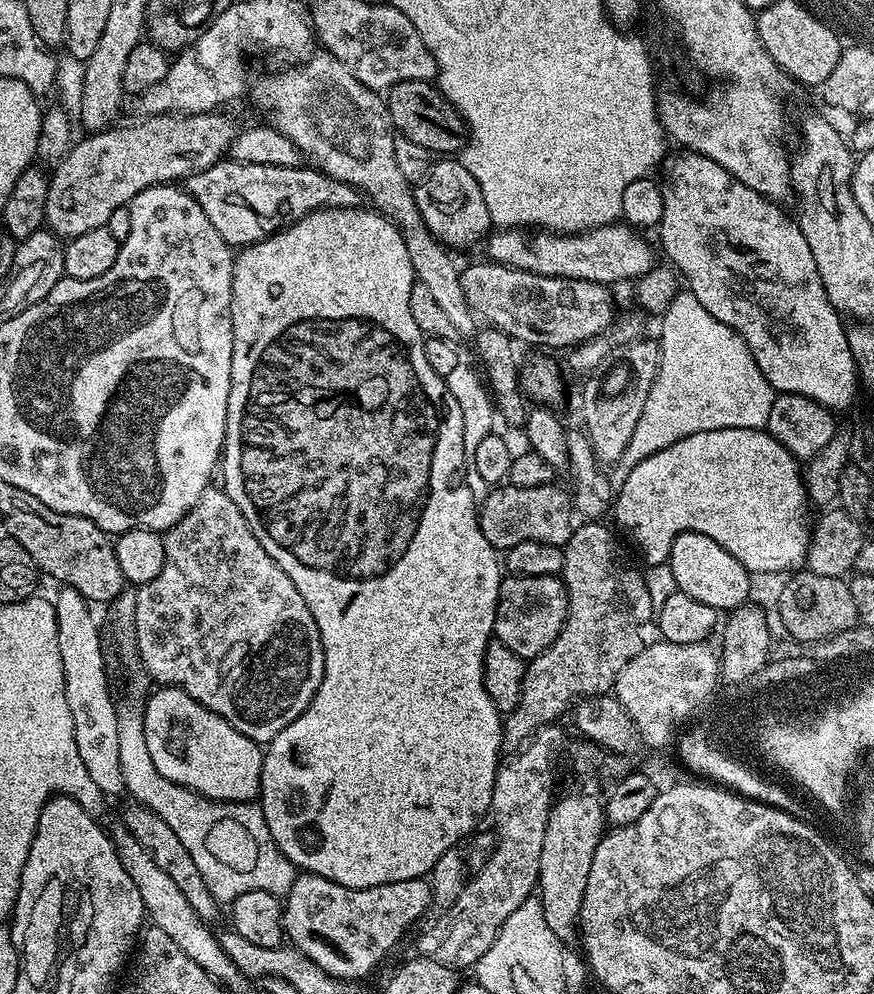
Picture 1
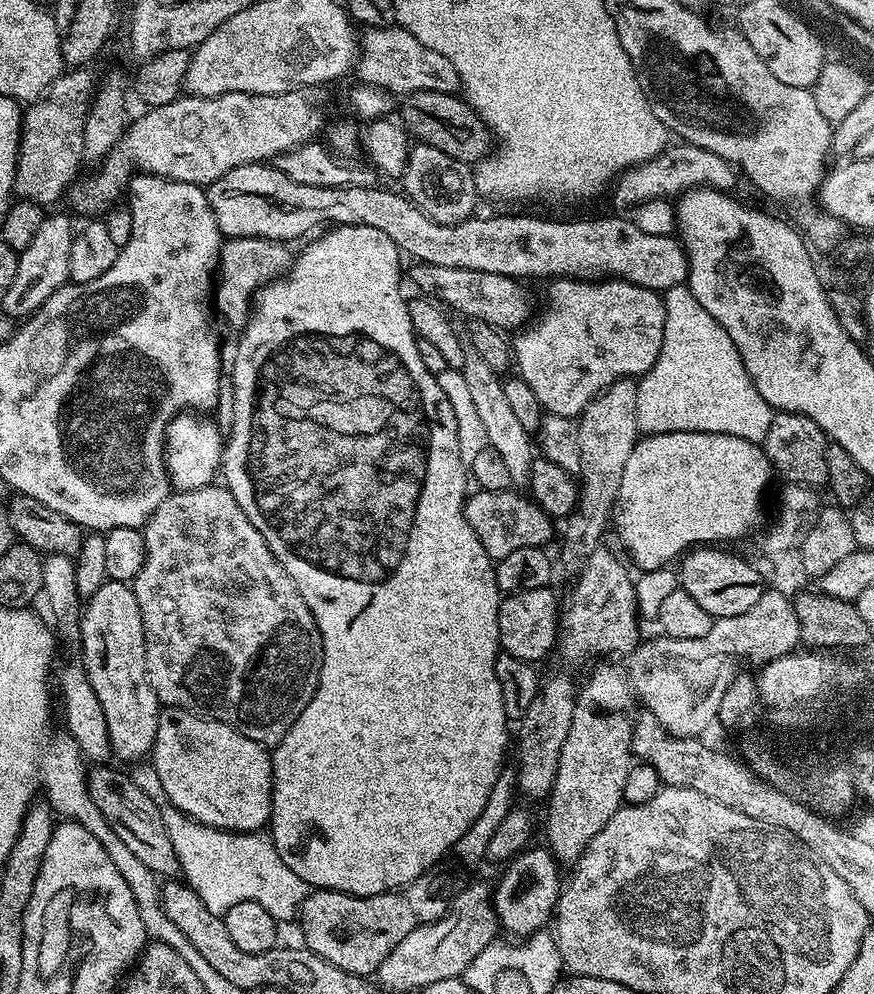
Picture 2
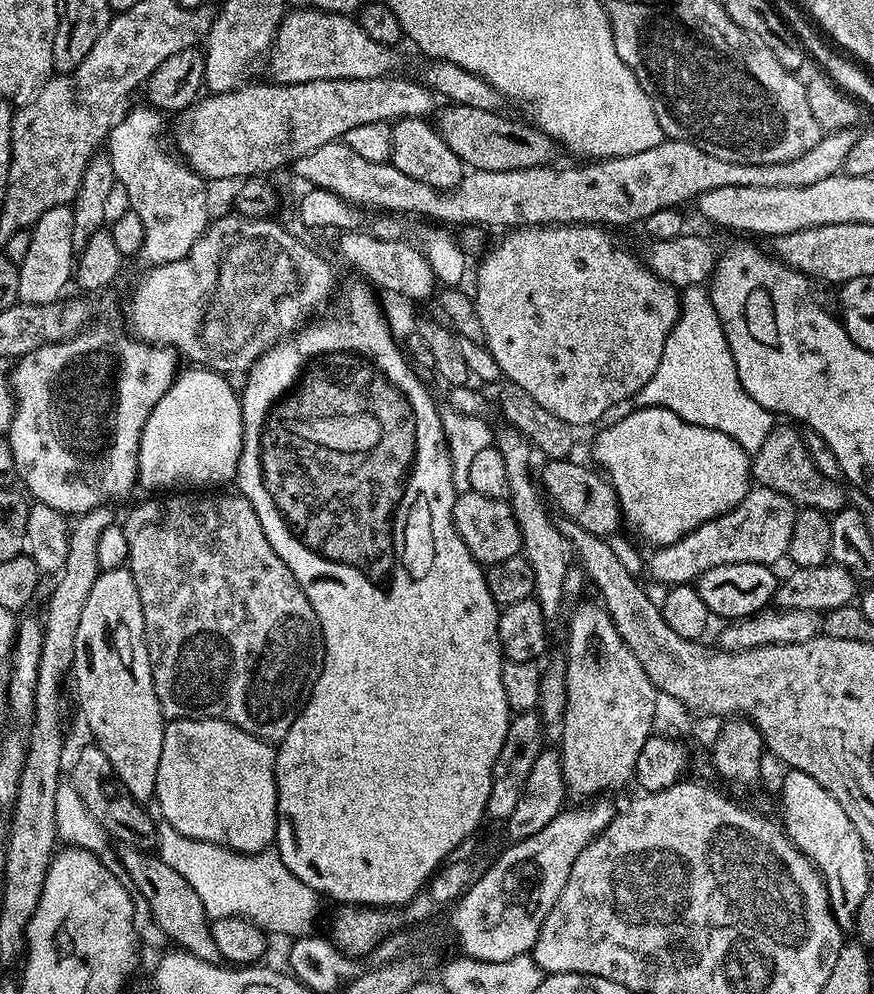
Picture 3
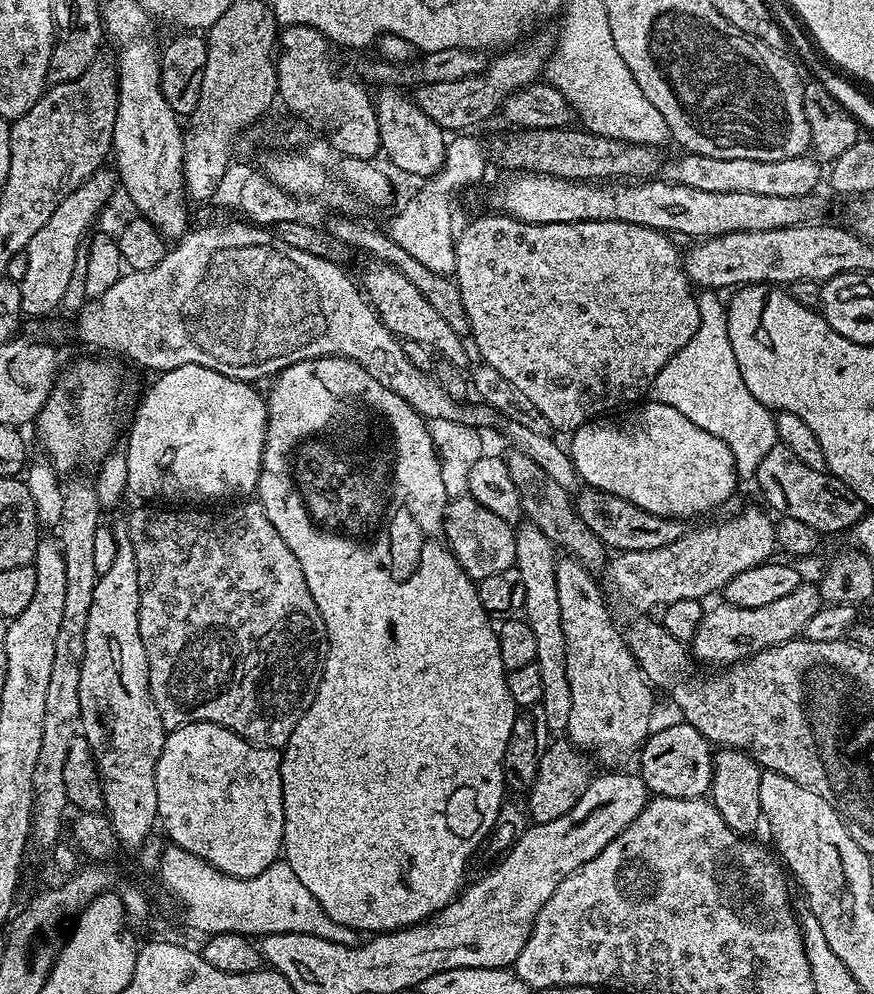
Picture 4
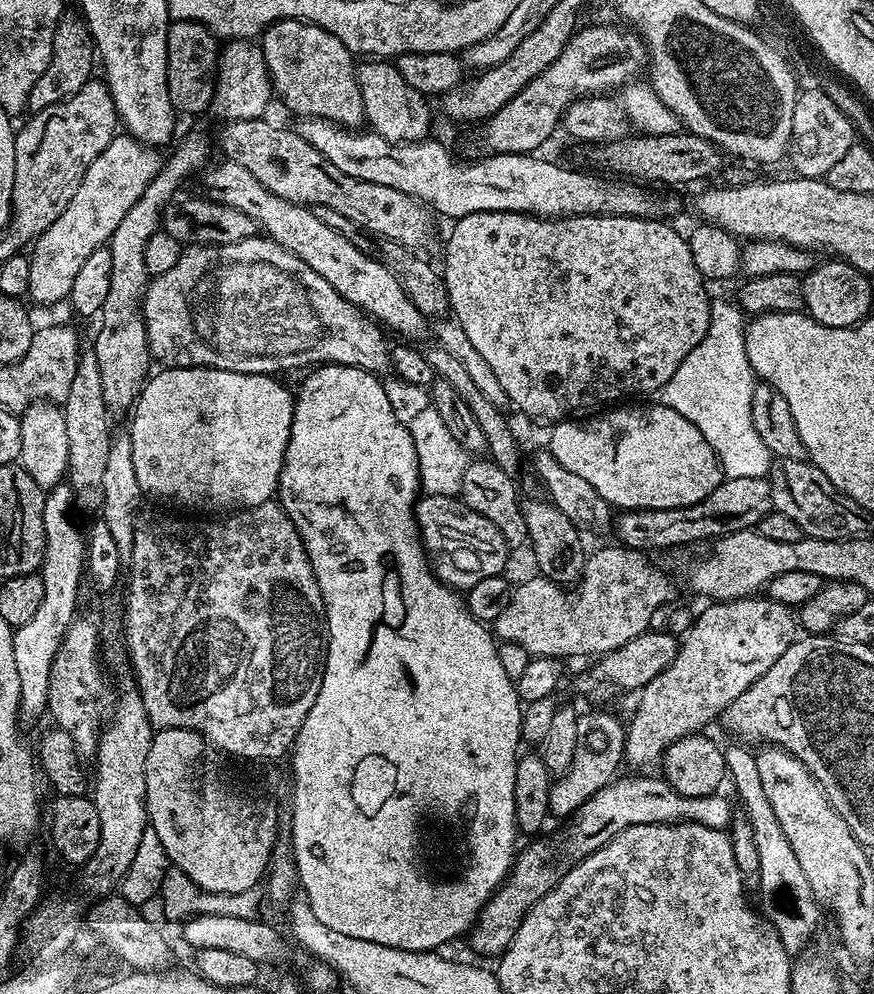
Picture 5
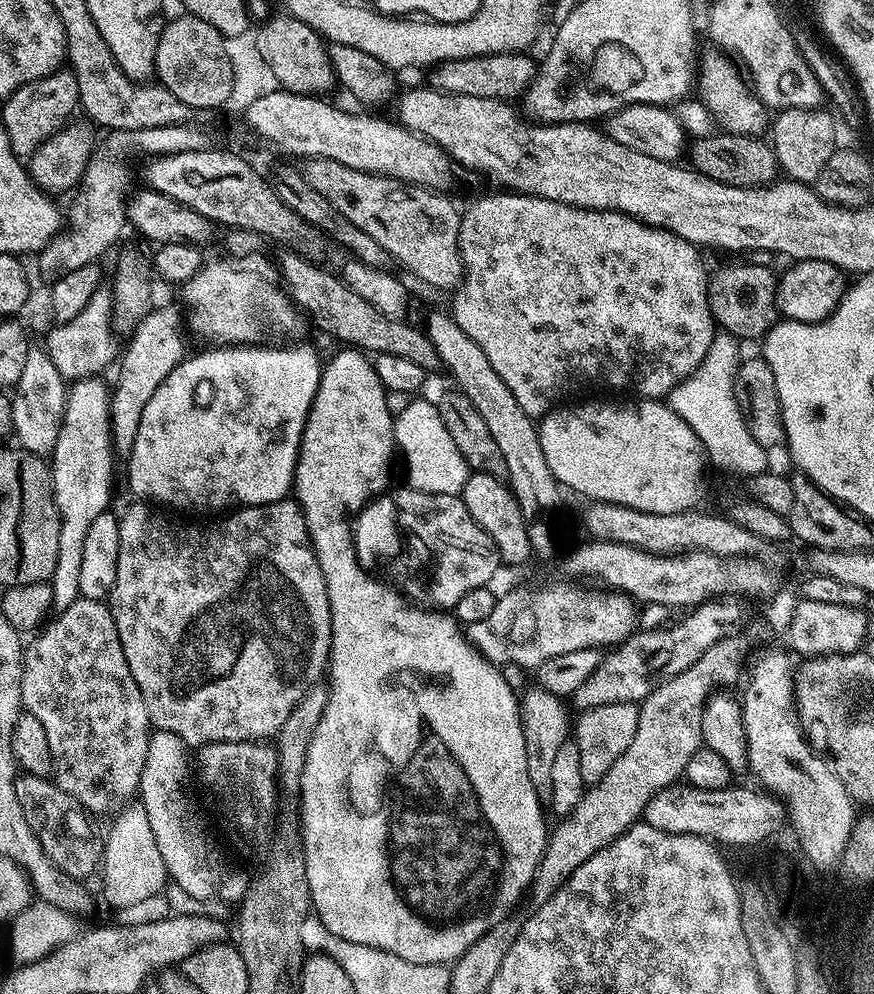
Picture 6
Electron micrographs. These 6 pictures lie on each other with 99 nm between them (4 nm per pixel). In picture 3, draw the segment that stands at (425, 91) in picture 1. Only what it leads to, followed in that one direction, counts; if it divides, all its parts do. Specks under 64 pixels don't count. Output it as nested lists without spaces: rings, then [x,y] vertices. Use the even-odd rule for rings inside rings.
[[[449,103],[444,108],[441,107],[434,116],[434,127],[437,134],[458,154],[458,158],[464,165],[472,170],[490,170],[491,172],[501,172],[502,170],[522,170],[523,168],[543,168],[549,163],[548,160],[555,152],[558,152],[557,145],[540,128],[531,123],[523,124],[520,120],[507,120],[500,112],[487,112],[471,108],[465,104]]]

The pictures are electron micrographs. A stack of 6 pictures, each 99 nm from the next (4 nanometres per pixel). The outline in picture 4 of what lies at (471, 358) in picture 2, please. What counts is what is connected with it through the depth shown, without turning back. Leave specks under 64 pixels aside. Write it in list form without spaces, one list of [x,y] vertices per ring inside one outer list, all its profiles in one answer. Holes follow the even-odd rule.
[[[521,523],[516,528],[515,568],[522,574],[526,586],[526,602],[522,613],[534,630],[534,642],[538,649],[536,665],[542,674],[542,698],[540,705],[546,710],[546,726],[549,733],[564,734],[570,722],[570,678],[566,678],[566,634],[562,634],[562,606],[558,606],[558,582],[556,581],[555,545],[534,524]]]

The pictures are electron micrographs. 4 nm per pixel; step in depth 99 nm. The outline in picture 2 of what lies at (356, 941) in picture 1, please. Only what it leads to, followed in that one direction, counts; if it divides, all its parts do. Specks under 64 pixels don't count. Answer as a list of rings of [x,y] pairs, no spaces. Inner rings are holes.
[[[436,870],[425,872],[395,892],[373,896],[352,896],[329,888],[309,891],[298,909],[303,943],[314,954],[326,958],[326,962],[346,970],[351,976],[371,977],[402,938],[416,927],[447,914],[450,891],[438,873]]]

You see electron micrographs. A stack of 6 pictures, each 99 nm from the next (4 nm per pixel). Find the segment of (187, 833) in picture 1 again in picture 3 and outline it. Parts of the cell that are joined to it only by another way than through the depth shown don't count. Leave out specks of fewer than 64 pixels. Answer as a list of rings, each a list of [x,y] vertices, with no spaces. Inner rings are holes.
[[[168,824],[158,828],[158,855],[190,886],[212,920],[241,916],[265,932],[287,938],[309,935],[320,916],[321,897],[296,877],[282,862],[279,852],[235,852],[210,842],[186,838]]]

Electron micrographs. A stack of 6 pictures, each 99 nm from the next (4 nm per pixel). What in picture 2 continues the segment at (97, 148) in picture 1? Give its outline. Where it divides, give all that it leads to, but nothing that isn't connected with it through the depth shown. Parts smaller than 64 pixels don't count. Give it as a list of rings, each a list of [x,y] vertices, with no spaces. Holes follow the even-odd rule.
[[[297,90],[295,92],[283,92],[282,94],[246,94],[245,92],[235,92],[234,94],[222,94],[214,98],[206,98],[205,96],[189,96],[181,94],[176,97],[174,102],[170,102],[166,106],[158,106],[157,108],[148,108],[140,117],[133,119],[131,123],[124,129],[124,137],[117,142],[110,154],[104,160],[99,161],[97,172],[92,172],[88,177],[77,179],[70,189],[70,197],[72,196],[73,213],[76,212],[92,212],[88,214],[100,214],[105,211],[113,202],[121,199],[122,193],[127,189],[128,181],[132,179],[135,172],[147,174],[150,176],[161,176],[167,180],[177,180],[178,182],[186,182],[187,184],[199,184],[207,186],[213,184],[218,178],[222,178],[222,174],[226,174],[230,170],[234,170],[243,164],[259,164],[261,162],[273,161],[277,156],[281,156],[283,152],[289,152],[291,148],[297,148],[300,144],[307,144],[315,141],[316,136],[325,127],[324,112],[320,109],[320,100],[315,96],[312,90]]]

